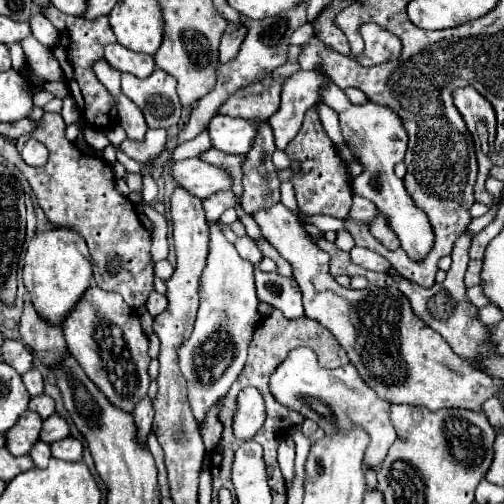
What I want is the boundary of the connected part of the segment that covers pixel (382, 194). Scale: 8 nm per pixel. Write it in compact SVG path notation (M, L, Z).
M330 83L328 87L322 87L320 95L322 95L322 103L326 103L334 111L338 111L344 139L346 139L352 155L364 165L362 175L358 175L352 181L354 193L374 201L378 211L388 217L388 223L390 223L392 231L398 235L400 245L408 253L408 257L412 257L416 261L424 259L434 243L430 223L428 223L426 215L408 197L402 179L398 179L394 175L394 165L404 159L406 143L408 143L408 133L404 129L404 123L400 121L400 117L396 117L396 113L392 113L392 109L374 105L372 101L368 101L368 105L352 105L350 99L344 95L344 91L340 87L336 87L334 83Z

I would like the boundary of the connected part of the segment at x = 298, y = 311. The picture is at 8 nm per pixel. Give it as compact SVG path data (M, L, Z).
M258 267L254 269L254 275L258 301L280 309L288 319L298 319L304 315L302 291L292 277L284 277L280 273L264 273Z

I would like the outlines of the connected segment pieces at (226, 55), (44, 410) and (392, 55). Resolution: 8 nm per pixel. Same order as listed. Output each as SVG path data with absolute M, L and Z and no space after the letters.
M242 25L242 27L230 31L230 33L226 33L226 35L222 37L222 41L220 41L220 63L226 63L226 61L230 61L232 57L236 57L236 53L240 51L242 41L244 41L244 37L246 37L246 33L248 33L248 29Z
M40 395L40 397L32 397L28 403L28 409L40 413L42 419L48 419L54 413L54 399L48 395Z
M375 23L362 25L359 32L365 44L363 52L356 56L360 65L372 67L400 57L402 44L393 33L384 30Z

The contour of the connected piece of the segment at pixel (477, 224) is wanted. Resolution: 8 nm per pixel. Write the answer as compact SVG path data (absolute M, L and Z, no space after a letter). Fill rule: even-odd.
M486 213L486 215L480 217L480 219L472 219L470 225L468 225L468 231L472 233L472 237L476 237L488 223L492 223L492 219L494 219L494 213Z

